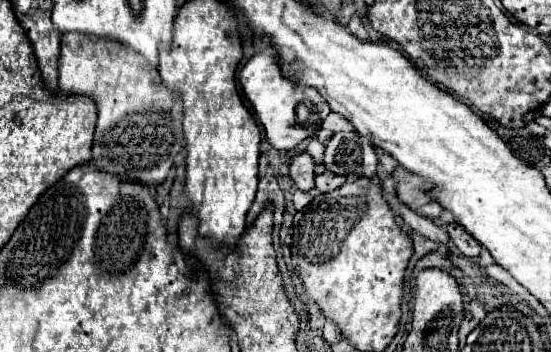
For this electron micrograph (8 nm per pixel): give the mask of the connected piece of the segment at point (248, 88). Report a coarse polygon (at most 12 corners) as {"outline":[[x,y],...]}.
{"outline":[[271,48],[239,82],[269,144],[291,150],[331,112],[313,88],[291,84]]}

